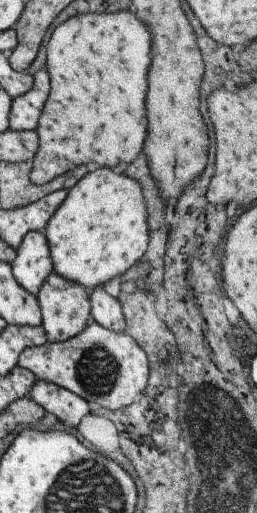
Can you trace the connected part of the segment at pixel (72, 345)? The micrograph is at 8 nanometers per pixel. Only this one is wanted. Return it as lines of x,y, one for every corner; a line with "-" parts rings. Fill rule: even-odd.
92,319
85,330
65,342
48,340
45,344
25,349
19,355
18,365
29,369
37,380
62,386
88,403
95,402
110,411
139,400
150,376
148,356
129,333
107,330

